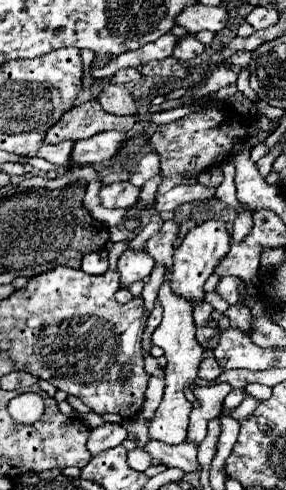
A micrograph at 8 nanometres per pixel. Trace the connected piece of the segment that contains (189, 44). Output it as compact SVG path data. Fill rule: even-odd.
M183 36L181 40L179 40L179 46L175 48L175 58L179 58L179 60L183 60L183 62L187 62L187 60L193 60L195 56L199 56L201 52L205 50L205 44L201 44L195 36Z

